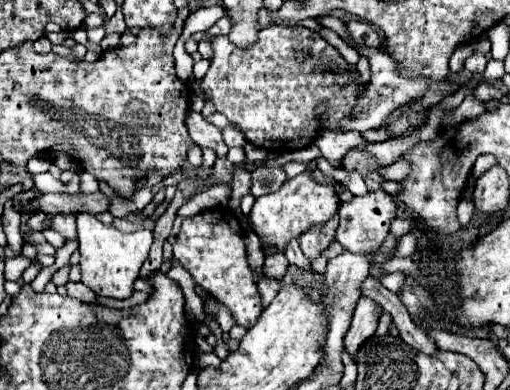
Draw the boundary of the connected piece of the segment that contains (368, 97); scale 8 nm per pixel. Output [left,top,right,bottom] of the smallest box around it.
[327,17,431,133]

